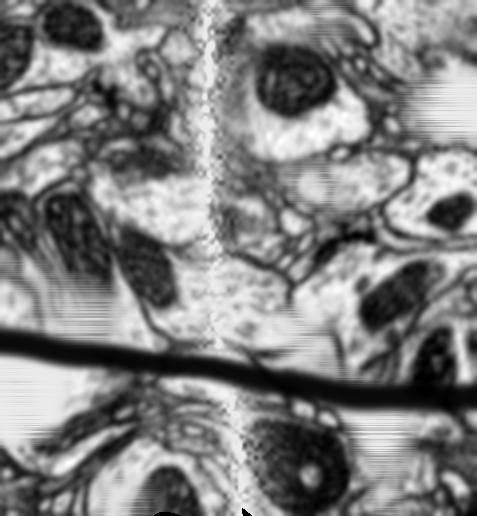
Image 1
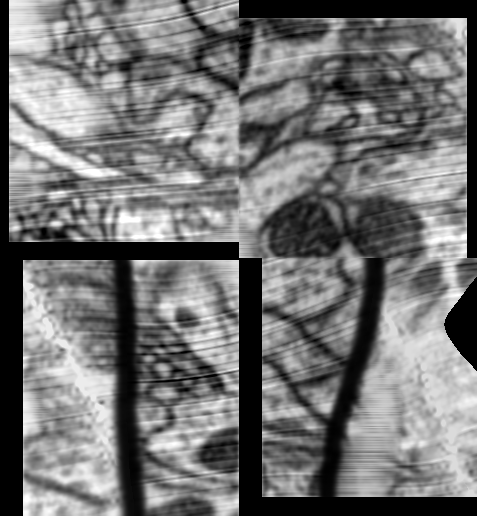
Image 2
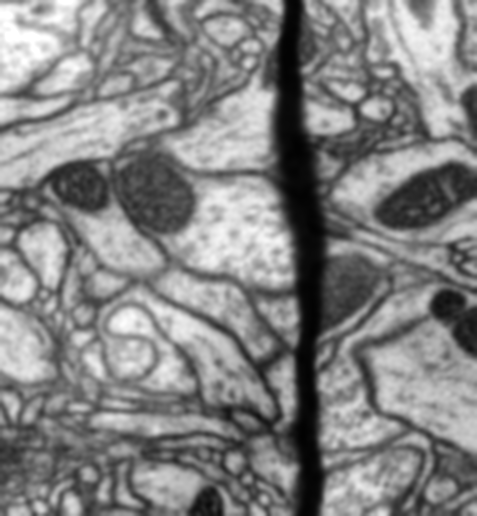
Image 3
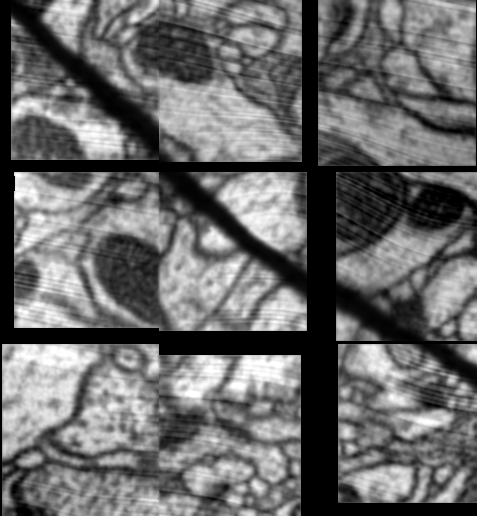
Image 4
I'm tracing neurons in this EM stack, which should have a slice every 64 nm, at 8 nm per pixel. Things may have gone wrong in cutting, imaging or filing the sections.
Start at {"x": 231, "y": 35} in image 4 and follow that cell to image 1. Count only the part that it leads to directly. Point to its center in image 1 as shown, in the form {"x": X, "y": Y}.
{"x": 176, "y": 47}

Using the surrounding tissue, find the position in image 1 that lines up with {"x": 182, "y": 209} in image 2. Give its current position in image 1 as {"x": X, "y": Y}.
{"x": 161, "y": 430}

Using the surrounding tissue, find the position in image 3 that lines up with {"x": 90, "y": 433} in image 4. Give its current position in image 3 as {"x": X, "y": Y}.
{"x": 354, "y": 426}

